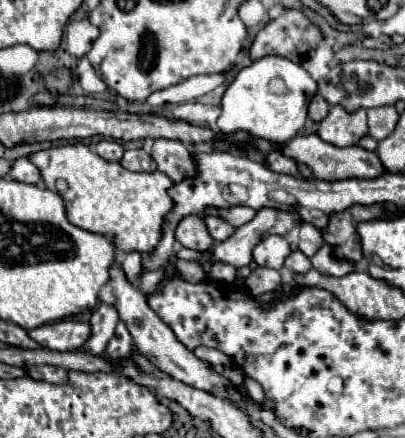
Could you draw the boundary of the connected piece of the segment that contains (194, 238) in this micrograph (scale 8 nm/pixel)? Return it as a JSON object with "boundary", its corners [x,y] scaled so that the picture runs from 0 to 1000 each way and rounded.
{"boundary":[[[464,491],[454,495],[440,518],[435,518],[435,546],[464,564],[464,568],[484,568],[484,573],[509,573],[514,564],[528,559],[523,541],[509,527],[504,500],[494,491]]]}

